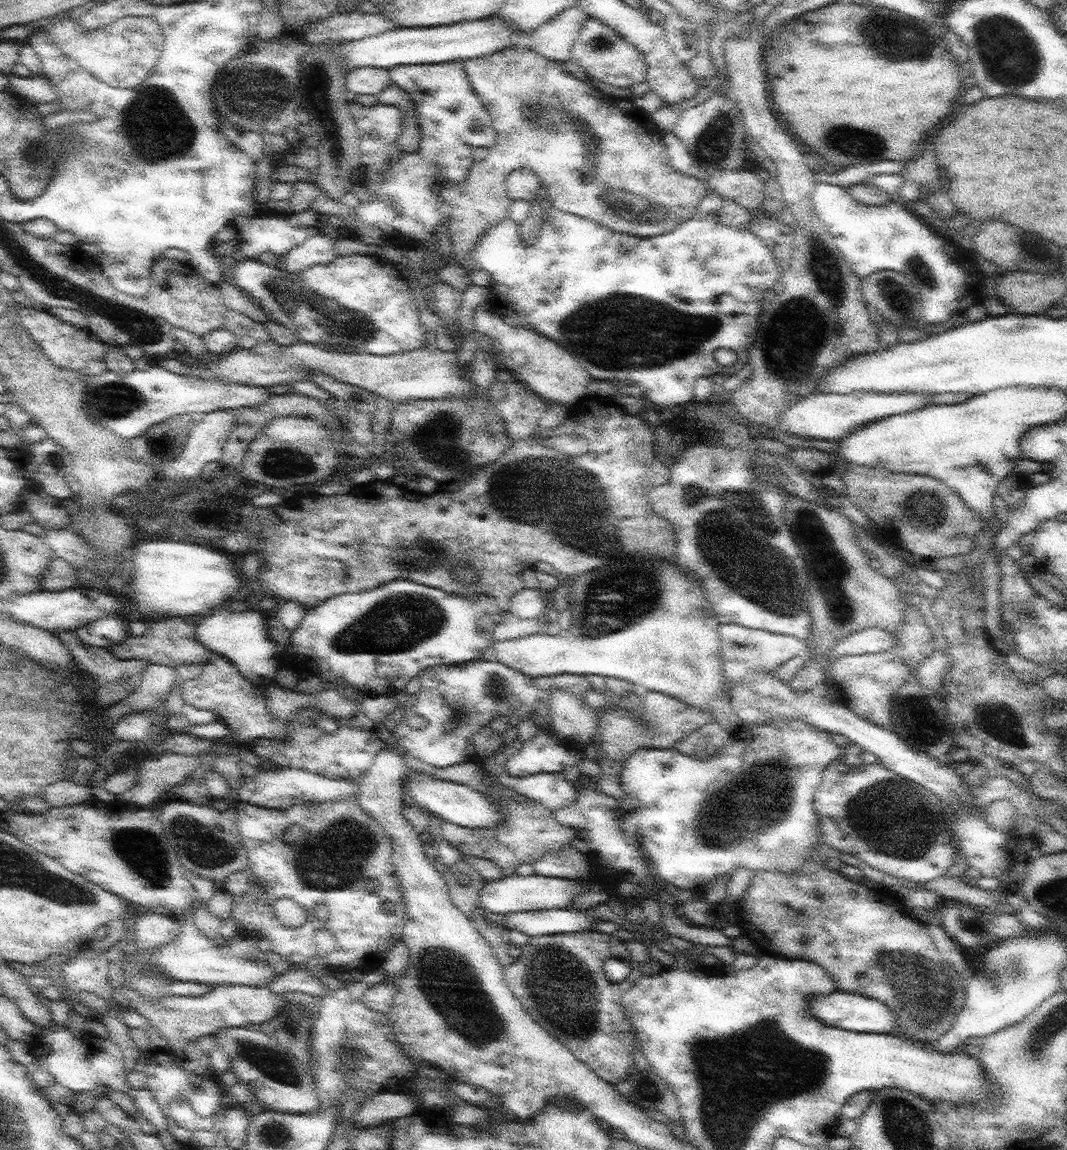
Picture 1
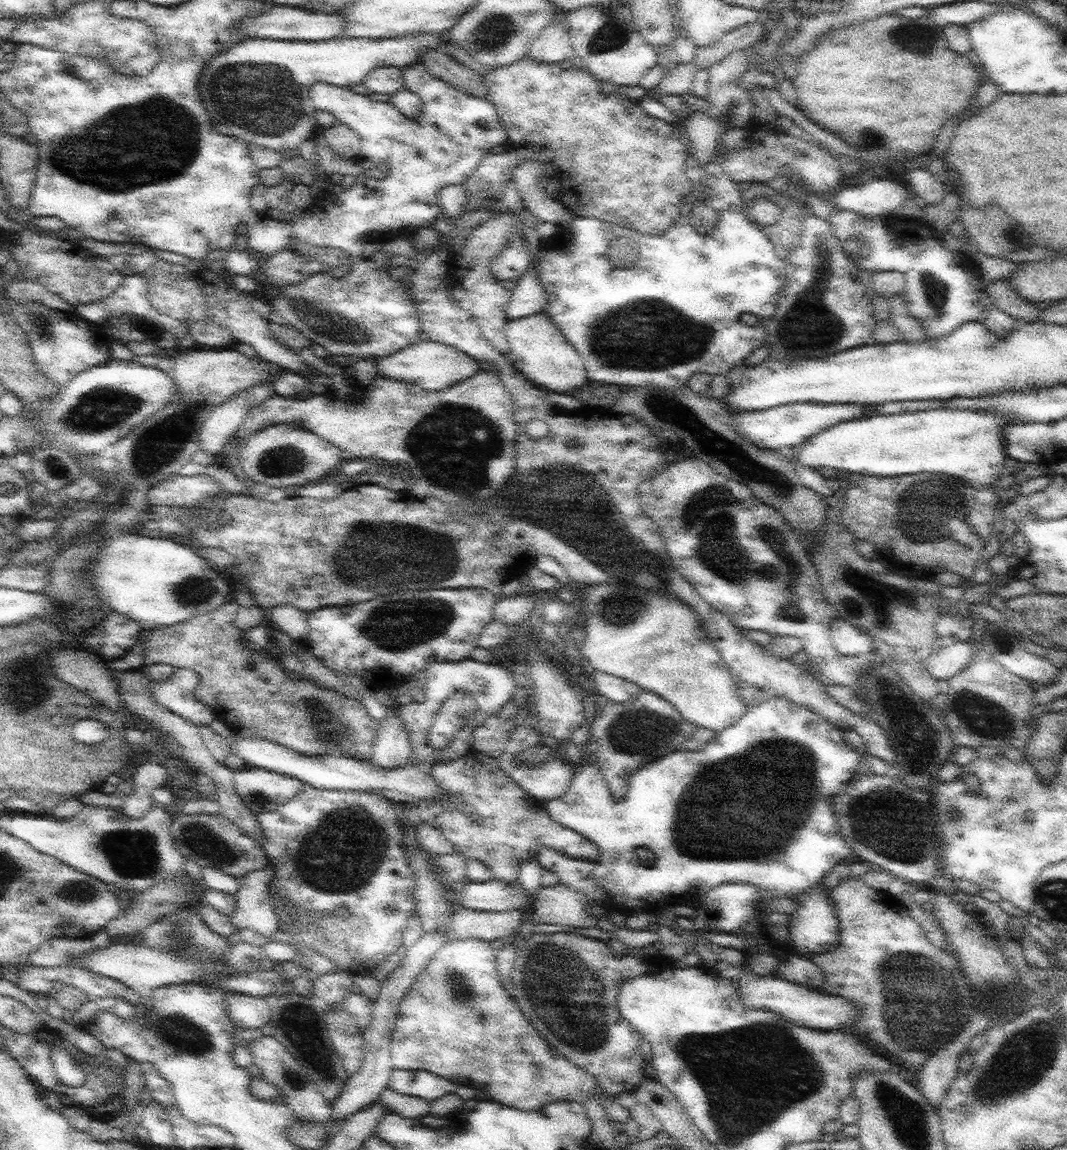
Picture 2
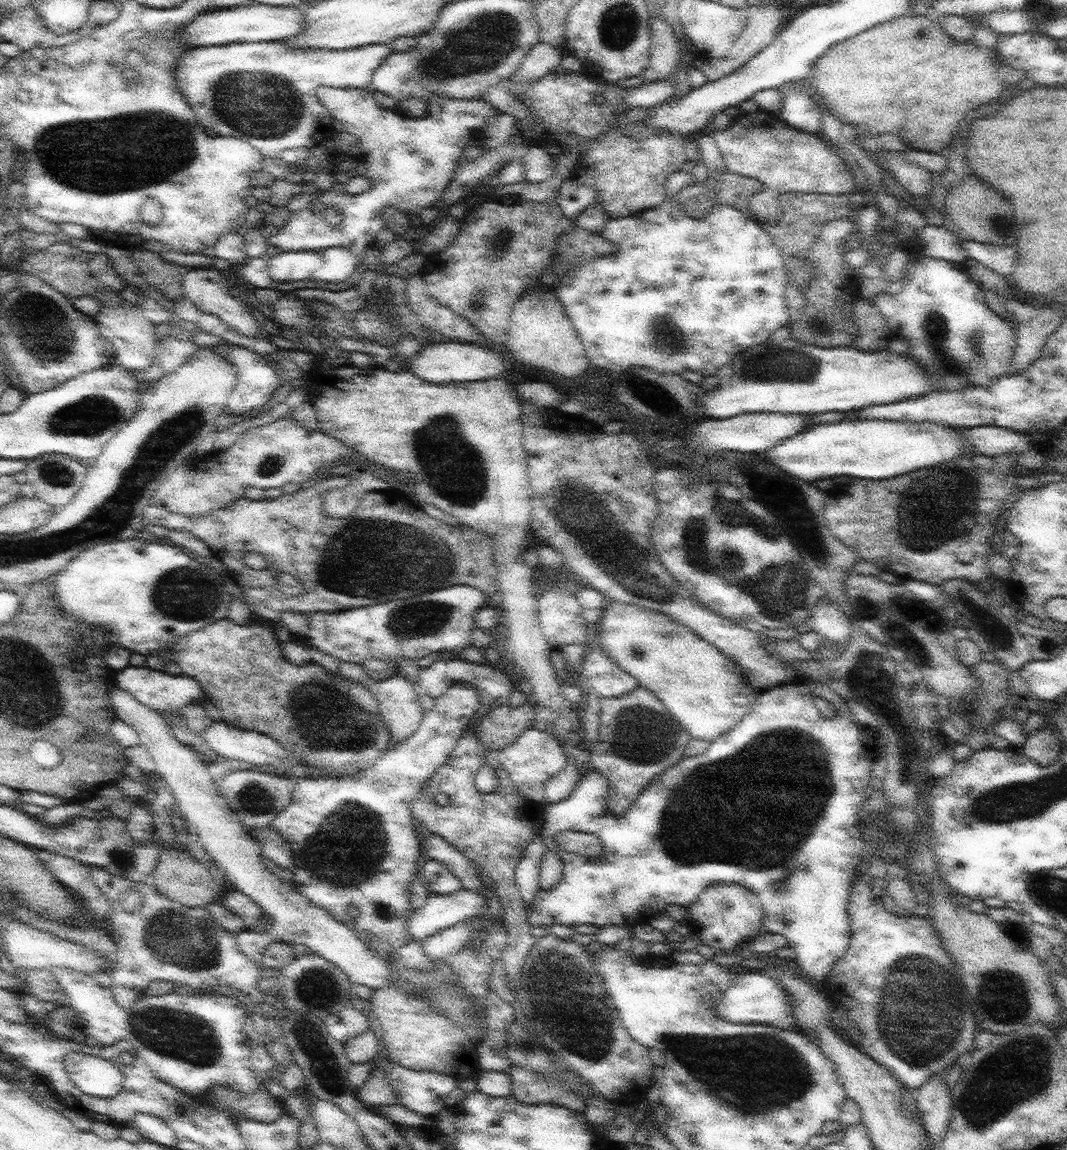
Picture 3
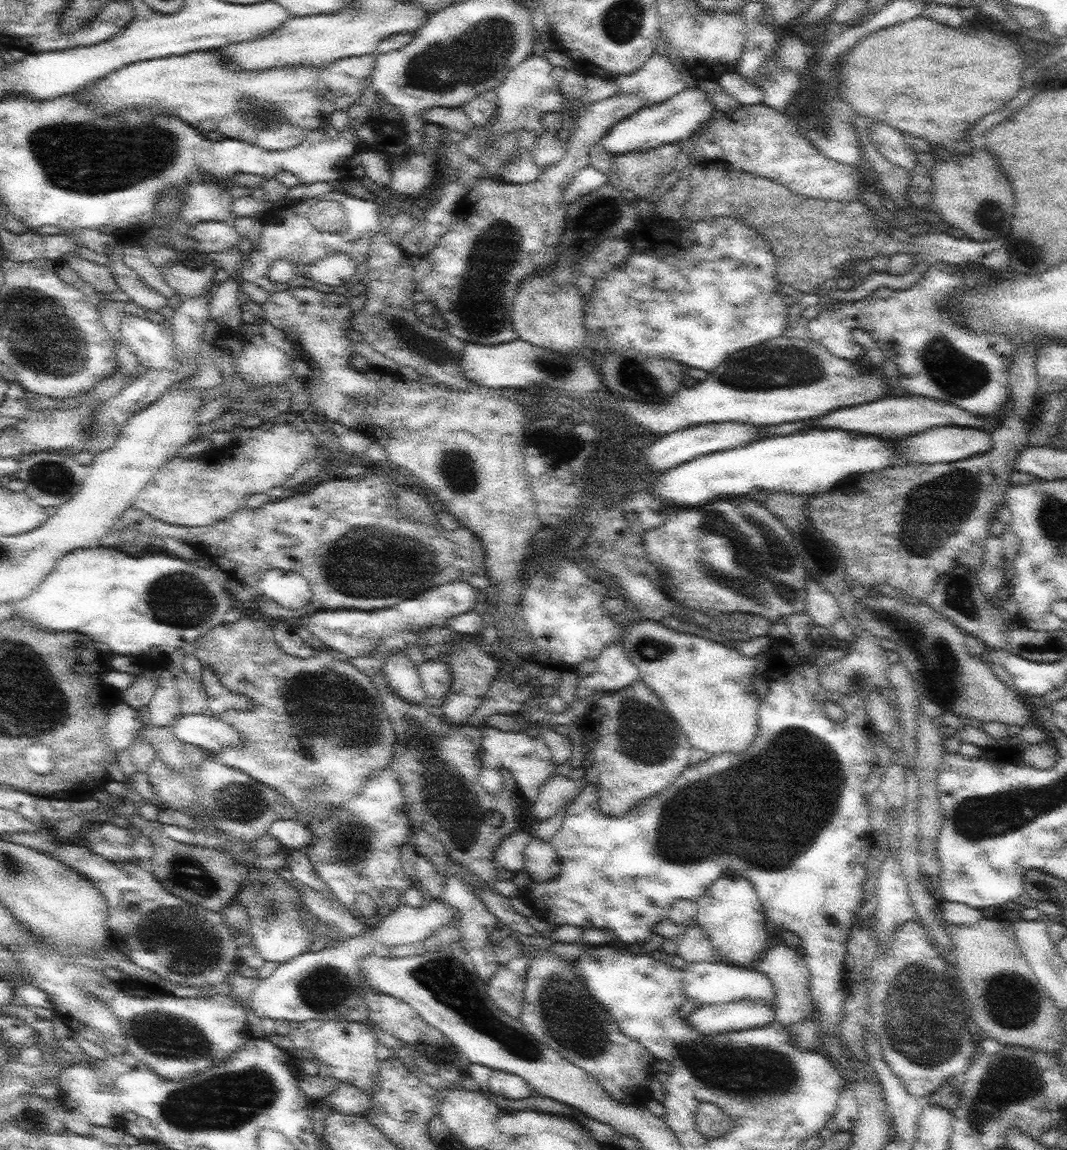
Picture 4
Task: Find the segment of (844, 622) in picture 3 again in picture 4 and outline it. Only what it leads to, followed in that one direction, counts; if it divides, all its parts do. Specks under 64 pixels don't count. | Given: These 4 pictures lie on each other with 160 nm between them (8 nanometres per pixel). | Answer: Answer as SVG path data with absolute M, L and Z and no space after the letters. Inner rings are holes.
M807 575L806 581L806 613L812 617L814 625L830 629L839 619L842 619L842 612L834 595L830 594L817 580Z

